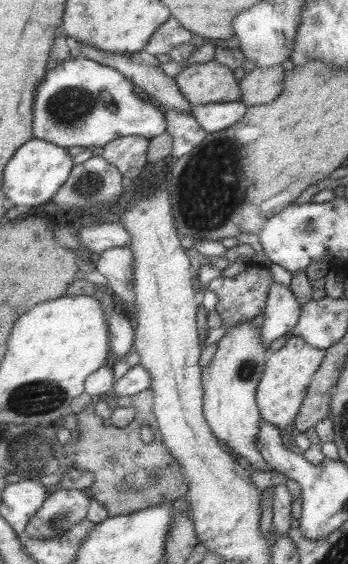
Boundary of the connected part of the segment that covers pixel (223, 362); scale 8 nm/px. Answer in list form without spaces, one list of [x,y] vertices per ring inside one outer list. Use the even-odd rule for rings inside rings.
[[[249,321],[226,328],[225,334],[216,343],[211,361],[200,369],[202,414],[212,434],[231,448],[233,455],[246,459],[251,468],[273,472],[254,446],[261,420],[255,401],[256,387],[264,372],[266,359],[272,352],[260,339],[260,327],[251,326]]]

